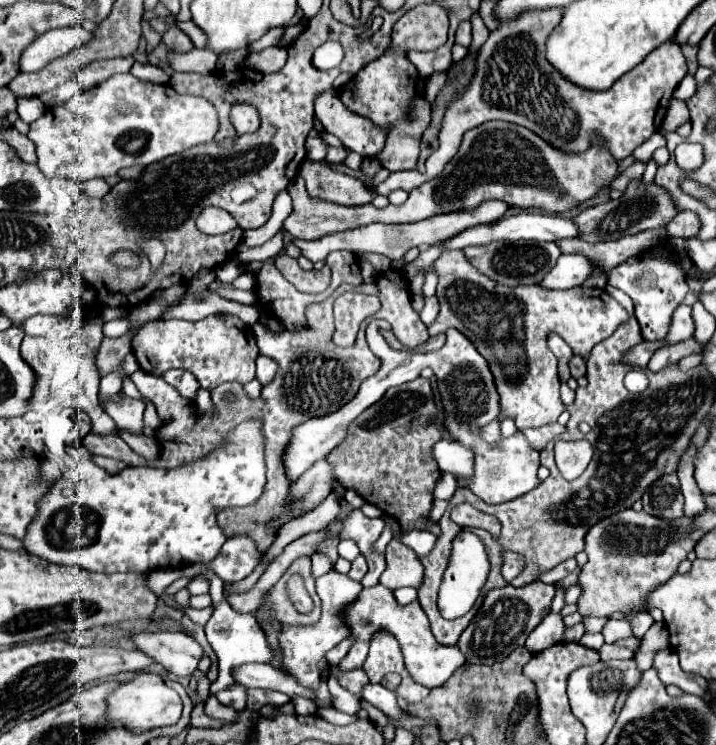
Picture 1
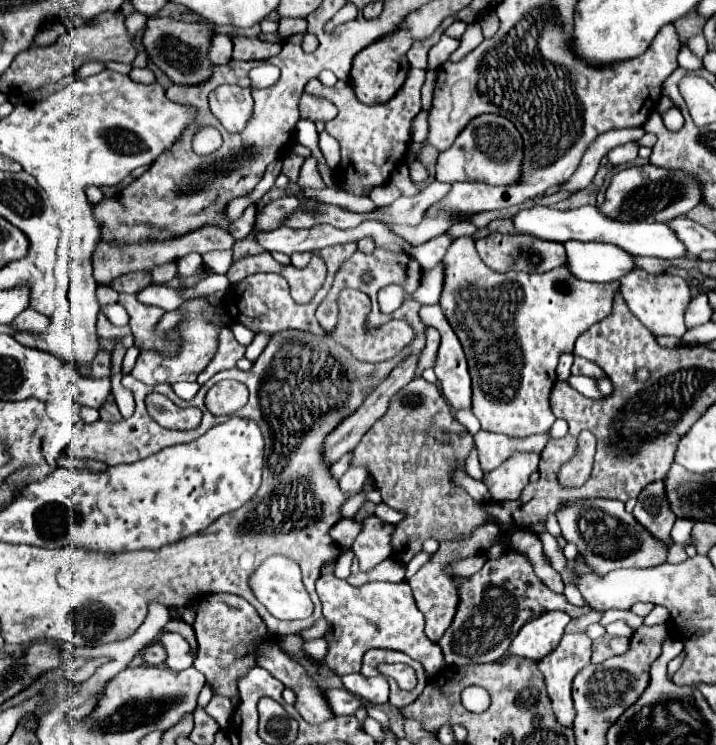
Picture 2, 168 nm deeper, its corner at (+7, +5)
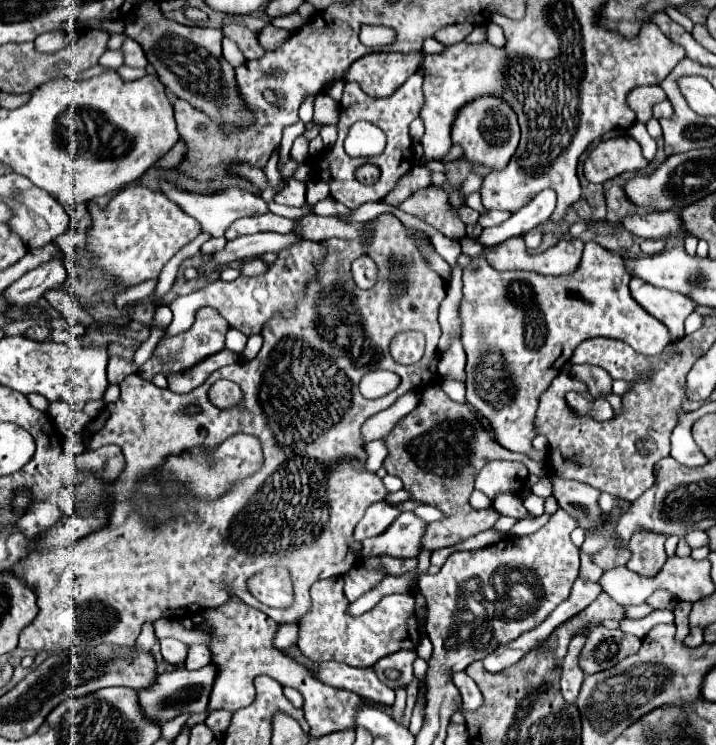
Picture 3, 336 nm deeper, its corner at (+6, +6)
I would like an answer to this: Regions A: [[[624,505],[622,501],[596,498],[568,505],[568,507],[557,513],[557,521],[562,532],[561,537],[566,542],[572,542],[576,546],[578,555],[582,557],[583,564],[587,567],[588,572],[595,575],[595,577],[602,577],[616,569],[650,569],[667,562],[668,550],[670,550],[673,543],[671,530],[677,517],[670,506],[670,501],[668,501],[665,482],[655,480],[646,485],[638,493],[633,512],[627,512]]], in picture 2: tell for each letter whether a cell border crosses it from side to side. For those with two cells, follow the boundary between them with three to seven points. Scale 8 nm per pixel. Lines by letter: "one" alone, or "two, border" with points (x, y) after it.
A: two, border (630, 513), (659, 539), (670, 539)

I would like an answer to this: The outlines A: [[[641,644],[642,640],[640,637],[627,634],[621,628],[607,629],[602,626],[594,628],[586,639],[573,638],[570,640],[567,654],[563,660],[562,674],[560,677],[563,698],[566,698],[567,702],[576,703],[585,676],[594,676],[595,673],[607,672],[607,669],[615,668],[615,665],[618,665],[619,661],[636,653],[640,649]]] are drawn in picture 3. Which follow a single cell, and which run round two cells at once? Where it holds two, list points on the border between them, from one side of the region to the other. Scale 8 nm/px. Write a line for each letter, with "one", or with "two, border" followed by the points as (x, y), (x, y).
A: two, border (585, 639), (578, 654), (578, 666), (585, 675)

